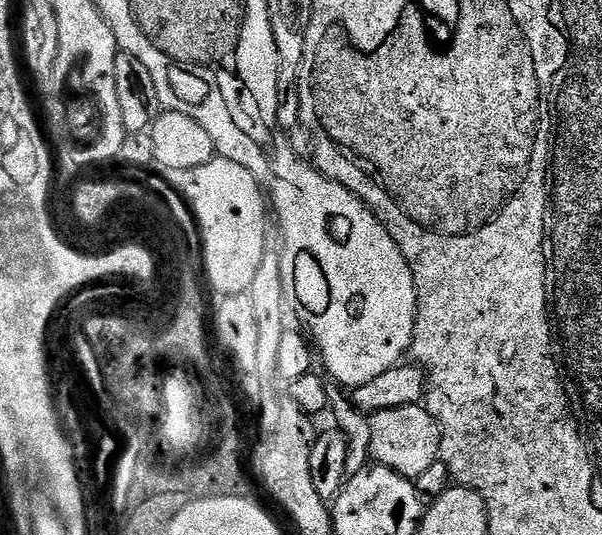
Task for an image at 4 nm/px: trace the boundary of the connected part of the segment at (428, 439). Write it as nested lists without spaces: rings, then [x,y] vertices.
[[[408,404],[391,410],[374,412],[371,416],[370,454],[376,463],[394,468],[401,476],[415,478],[439,459],[441,426],[428,407]]]

